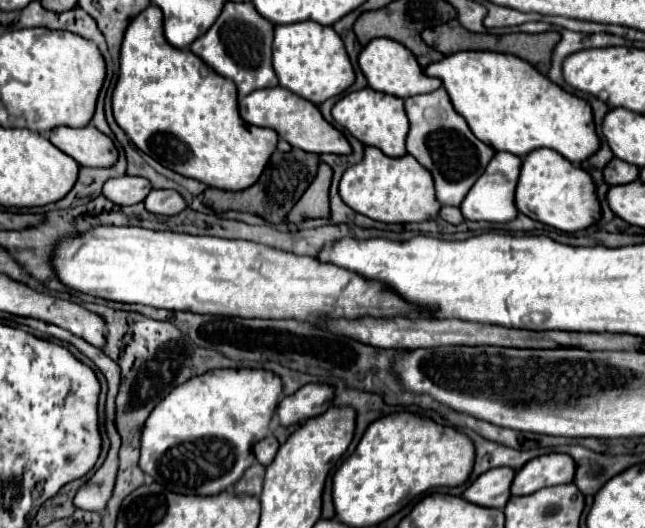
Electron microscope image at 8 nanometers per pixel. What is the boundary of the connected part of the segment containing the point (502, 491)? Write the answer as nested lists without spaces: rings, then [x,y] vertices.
[[[493,468],[479,476],[463,494],[465,500],[487,506],[487,508],[503,508],[511,498],[511,482],[515,478],[513,468]]]

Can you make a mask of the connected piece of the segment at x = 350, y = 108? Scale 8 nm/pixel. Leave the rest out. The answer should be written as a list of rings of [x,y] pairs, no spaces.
[[[371,88],[349,92],[333,106],[333,118],[365,146],[375,146],[393,158],[407,154],[405,138],[409,132],[409,118],[405,114],[403,100],[397,96],[375,92]]]

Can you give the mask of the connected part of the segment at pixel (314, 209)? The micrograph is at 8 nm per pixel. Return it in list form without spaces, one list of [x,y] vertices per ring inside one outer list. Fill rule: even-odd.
[[[321,162],[321,168],[313,180],[313,184],[305,190],[301,200],[289,212],[289,222],[299,224],[307,218],[329,218],[329,186],[331,186],[333,170],[329,164]]]

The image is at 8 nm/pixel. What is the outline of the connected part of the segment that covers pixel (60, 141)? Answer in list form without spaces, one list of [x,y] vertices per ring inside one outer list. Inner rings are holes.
[[[91,124],[85,128],[55,128],[49,134],[49,140],[59,150],[73,156],[81,166],[89,168],[109,168],[119,156],[113,140]]]

